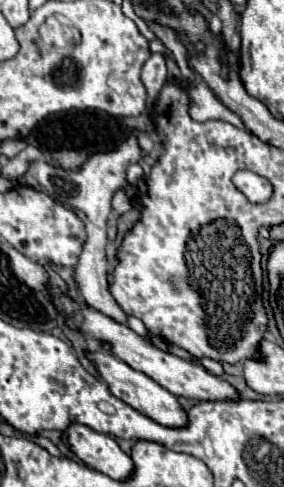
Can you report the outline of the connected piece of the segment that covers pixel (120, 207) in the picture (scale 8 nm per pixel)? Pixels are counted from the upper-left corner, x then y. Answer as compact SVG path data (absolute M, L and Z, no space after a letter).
M121 187L119 191L115 191L115 197L113 197L113 209L115 209L115 213L119 213L119 215L123 215L123 213L127 213L129 211L129 197L127 197L127 191Z

